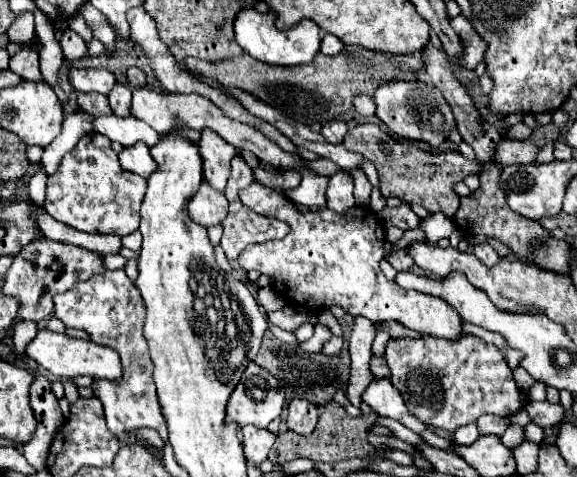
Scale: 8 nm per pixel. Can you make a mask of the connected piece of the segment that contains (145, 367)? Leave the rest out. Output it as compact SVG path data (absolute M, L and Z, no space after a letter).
M124 271L96 273L88 281L80 281L72 289L54 295L54 315L66 327L86 331L90 341L104 347L112 347L120 355L122 369L124 369L122 379L120 381L96 379L92 383L94 395L104 405L108 429L114 435L124 435L124 433L136 433L144 427L150 427L150 429L156 429L160 437L166 441L168 437L166 421L162 417L156 385L152 379L152 361L148 355L148 345L142 335L144 305L140 301L138 289L126 277L126 273Z

